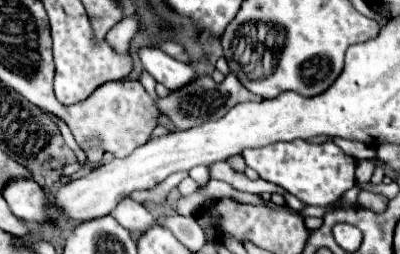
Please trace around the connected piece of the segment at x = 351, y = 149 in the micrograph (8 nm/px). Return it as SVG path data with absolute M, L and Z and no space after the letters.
M334 137L332 139L346 155L352 155L354 159L374 159L376 157L376 151L374 151L374 147L370 147L370 145L364 145L364 143L360 143L360 141L346 141L346 139L338 139L338 137Z

